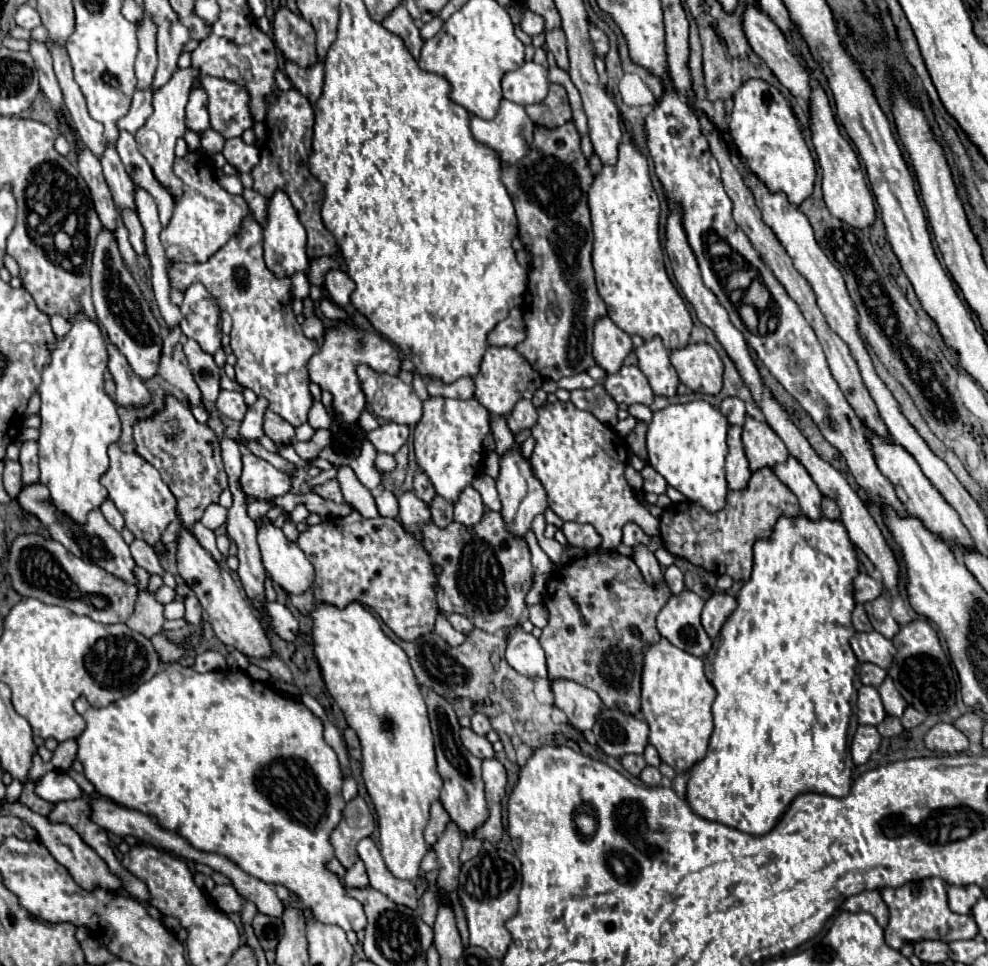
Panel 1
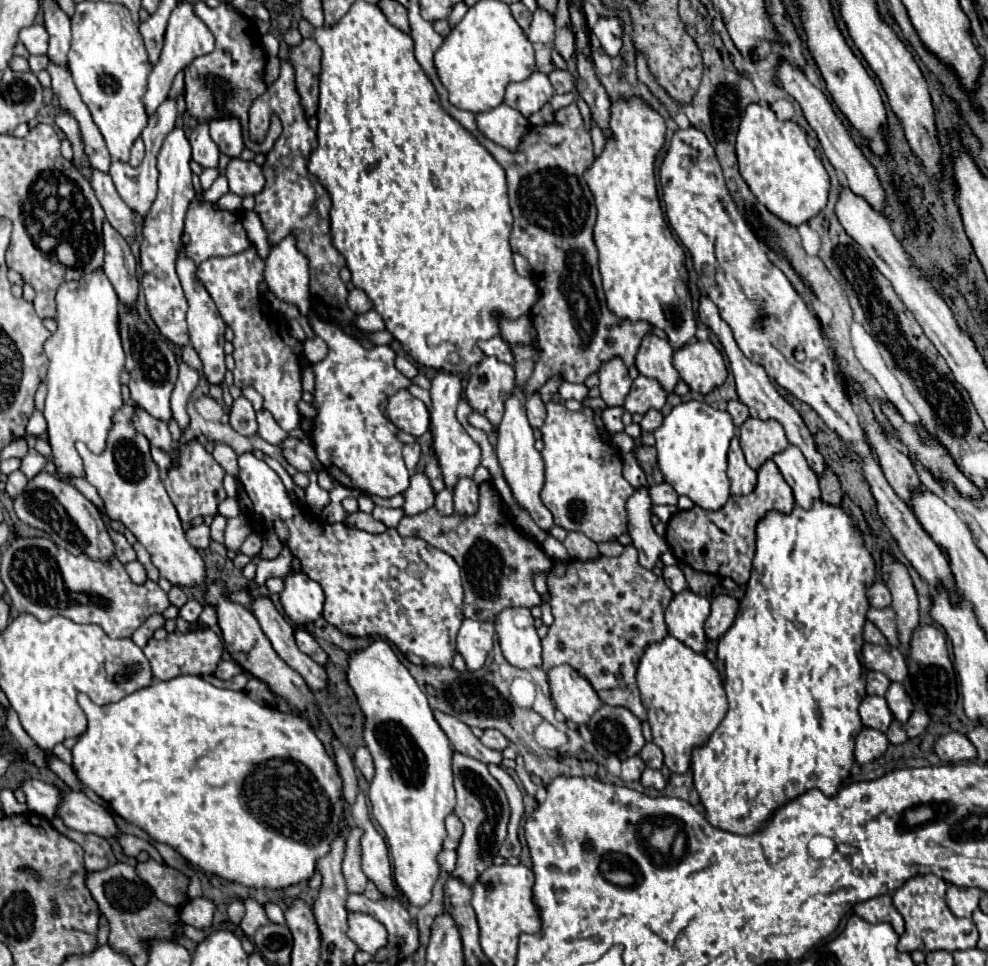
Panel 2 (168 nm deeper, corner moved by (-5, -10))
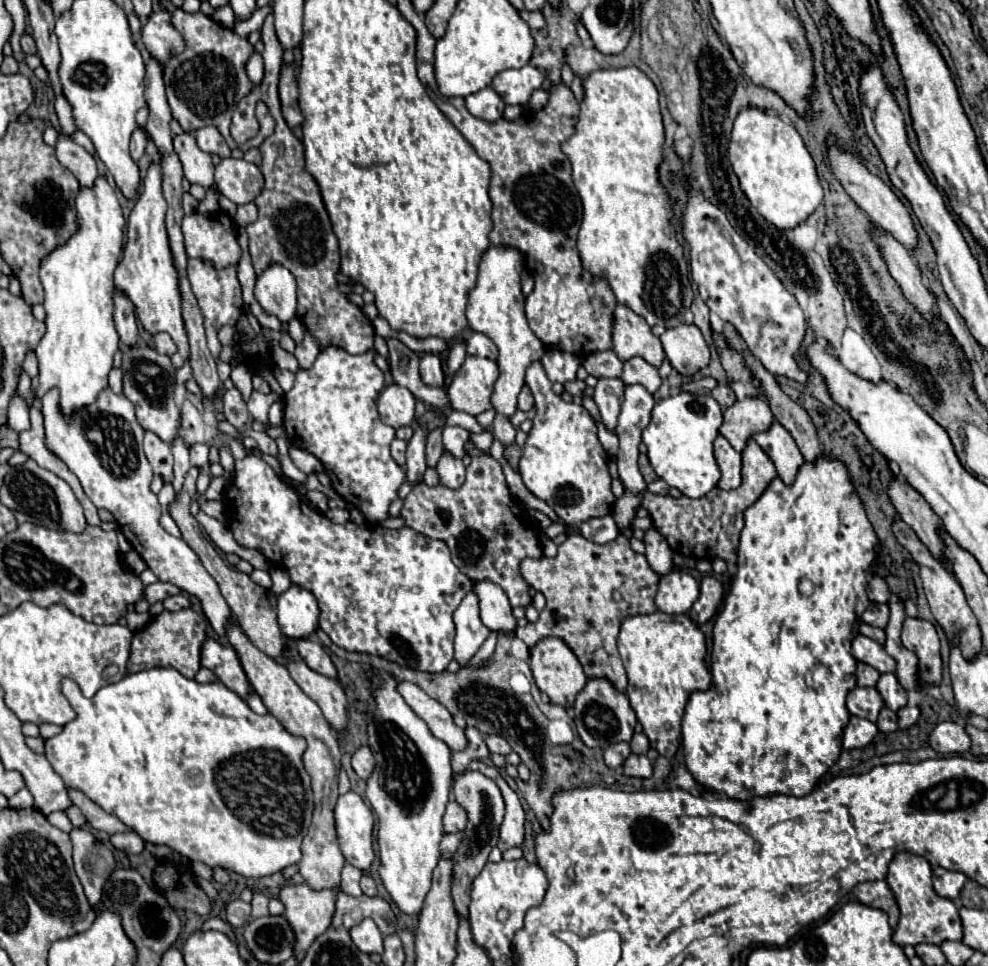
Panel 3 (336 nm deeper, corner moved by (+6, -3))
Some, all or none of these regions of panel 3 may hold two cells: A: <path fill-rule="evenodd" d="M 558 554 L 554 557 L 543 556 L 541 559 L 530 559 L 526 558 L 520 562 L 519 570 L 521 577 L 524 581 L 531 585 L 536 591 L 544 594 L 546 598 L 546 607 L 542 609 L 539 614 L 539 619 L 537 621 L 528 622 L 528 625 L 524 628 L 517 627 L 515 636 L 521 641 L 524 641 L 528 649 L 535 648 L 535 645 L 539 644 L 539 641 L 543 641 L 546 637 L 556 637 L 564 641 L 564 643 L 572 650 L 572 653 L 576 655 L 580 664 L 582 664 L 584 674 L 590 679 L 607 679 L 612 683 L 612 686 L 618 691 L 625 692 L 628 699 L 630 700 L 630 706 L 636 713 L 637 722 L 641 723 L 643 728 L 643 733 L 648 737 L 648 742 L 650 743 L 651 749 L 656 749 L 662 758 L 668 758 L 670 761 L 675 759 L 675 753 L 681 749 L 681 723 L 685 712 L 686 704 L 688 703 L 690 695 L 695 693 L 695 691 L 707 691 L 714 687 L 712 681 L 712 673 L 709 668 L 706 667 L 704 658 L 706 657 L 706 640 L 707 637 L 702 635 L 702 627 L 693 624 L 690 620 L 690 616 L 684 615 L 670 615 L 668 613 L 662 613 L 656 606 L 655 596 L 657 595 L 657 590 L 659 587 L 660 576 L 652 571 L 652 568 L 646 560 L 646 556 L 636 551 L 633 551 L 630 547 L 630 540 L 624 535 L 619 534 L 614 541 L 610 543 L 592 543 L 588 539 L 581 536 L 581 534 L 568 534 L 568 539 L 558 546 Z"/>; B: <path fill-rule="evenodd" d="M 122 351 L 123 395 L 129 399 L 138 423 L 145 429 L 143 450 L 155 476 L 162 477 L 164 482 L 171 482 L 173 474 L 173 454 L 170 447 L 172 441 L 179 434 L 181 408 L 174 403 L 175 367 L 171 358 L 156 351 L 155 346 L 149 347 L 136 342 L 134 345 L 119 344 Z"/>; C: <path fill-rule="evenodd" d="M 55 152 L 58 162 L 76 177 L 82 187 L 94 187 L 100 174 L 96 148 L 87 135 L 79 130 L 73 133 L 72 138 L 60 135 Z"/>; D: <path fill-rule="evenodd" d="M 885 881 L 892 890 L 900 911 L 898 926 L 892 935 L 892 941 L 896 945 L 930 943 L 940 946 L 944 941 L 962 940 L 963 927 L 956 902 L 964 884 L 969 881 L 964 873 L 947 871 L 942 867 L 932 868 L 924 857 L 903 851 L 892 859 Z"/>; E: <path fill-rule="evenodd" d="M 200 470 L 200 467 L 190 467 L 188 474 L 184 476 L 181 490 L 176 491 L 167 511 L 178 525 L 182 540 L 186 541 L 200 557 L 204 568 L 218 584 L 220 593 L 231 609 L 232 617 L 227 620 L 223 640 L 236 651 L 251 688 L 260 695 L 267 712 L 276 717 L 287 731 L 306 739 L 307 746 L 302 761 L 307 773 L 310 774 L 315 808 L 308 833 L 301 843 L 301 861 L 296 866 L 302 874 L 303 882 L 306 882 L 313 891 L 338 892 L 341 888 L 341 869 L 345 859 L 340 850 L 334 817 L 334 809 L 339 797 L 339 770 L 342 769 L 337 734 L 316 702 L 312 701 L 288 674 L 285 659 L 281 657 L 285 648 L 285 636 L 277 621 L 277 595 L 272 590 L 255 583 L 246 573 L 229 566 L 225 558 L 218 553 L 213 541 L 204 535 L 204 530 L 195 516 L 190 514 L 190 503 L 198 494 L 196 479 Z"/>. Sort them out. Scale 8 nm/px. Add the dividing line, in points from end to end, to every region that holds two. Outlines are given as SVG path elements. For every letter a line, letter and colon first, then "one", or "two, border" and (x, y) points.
A: two, border (659, 610), (647, 614), (628, 616), (619, 626), (616, 647), (626, 673), (626, 692)
B: two, border (145, 430), (155, 432), (169, 444)
C: two, border (72, 138), (83, 147), (95, 157)
D: two, border (933, 868), (931, 872), (933, 890), (943, 898), (956, 901)
E: two, border (232, 617), (241, 630), (260, 649), (279, 663), (284, 664)

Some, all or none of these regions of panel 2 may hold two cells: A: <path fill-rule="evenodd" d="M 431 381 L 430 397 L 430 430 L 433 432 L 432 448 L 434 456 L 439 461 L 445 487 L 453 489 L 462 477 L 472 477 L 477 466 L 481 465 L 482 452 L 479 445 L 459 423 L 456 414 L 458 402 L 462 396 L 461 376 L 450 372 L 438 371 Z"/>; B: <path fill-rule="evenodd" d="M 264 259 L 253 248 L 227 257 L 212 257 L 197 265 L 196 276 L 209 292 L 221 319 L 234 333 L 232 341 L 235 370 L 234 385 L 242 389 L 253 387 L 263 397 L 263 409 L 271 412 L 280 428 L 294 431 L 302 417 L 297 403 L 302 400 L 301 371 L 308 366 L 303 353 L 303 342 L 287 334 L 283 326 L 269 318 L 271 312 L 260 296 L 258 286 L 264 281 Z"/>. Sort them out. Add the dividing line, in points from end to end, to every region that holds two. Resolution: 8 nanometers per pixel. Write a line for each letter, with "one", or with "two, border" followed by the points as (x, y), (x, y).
A: one
B: one

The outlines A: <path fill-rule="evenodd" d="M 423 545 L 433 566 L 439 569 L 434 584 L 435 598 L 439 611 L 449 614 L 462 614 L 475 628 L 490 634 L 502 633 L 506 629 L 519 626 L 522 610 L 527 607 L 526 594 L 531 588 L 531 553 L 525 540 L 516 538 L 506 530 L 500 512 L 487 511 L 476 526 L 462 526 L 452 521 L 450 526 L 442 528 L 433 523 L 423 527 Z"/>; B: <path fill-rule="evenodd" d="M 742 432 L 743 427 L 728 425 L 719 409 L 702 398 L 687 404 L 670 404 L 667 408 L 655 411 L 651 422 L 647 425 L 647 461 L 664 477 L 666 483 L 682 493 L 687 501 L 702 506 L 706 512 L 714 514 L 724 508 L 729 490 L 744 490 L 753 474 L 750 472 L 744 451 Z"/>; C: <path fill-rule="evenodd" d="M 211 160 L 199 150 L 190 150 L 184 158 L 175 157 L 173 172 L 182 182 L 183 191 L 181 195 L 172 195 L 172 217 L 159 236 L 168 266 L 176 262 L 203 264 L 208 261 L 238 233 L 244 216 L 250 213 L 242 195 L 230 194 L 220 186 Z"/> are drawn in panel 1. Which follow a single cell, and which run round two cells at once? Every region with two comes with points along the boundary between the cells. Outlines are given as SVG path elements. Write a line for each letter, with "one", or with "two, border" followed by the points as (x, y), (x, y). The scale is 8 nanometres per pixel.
A: one
B: two, border (729, 425), (726, 431), (728, 450), (724, 458), (725, 480), (729, 489)
C: one

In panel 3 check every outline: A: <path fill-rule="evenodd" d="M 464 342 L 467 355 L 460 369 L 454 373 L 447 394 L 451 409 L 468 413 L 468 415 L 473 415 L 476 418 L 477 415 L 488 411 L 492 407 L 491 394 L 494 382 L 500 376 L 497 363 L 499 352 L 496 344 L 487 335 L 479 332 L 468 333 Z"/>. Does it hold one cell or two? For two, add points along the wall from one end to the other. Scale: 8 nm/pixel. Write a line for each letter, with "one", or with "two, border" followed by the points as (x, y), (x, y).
A: two, border (467, 355), (476, 354), (496, 361)

